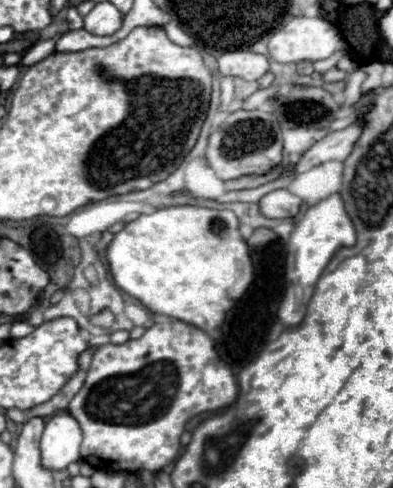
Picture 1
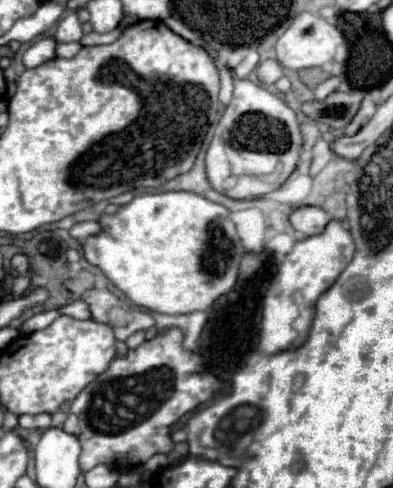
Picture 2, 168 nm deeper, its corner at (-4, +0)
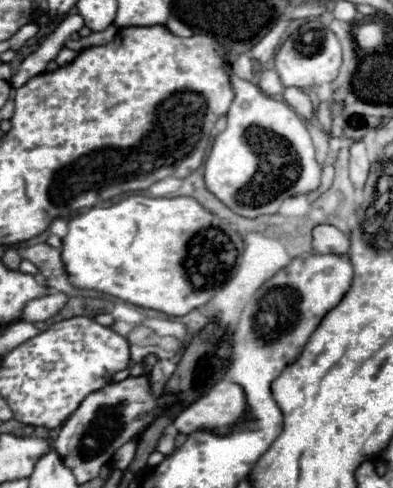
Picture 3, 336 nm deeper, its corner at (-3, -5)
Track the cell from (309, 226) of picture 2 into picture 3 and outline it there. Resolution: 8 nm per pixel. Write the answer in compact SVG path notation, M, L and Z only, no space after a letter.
M316 225L312 229L314 253L348 253L348 237L332 225Z

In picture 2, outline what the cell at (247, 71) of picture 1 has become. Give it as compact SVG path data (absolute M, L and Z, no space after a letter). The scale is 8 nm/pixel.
M263 60L257 66L257 78L263 86L275 84L283 76L283 66L277 60Z

